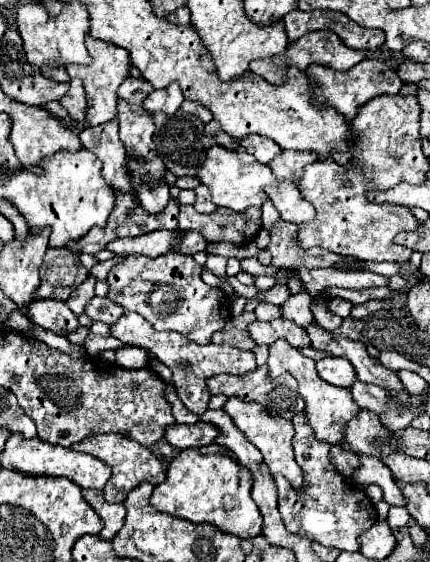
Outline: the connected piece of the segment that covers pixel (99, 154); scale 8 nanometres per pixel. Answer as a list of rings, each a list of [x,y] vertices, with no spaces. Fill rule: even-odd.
[[[117,119],[105,125],[87,127],[79,133],[81,143],[87,151],[91,151],[101,163],[101,175],[111,189],[119,189],[123,193],[131,193],[135,199],[135,189],[131,187],[131,179],[125,169],[125,147],[117,133]]]

